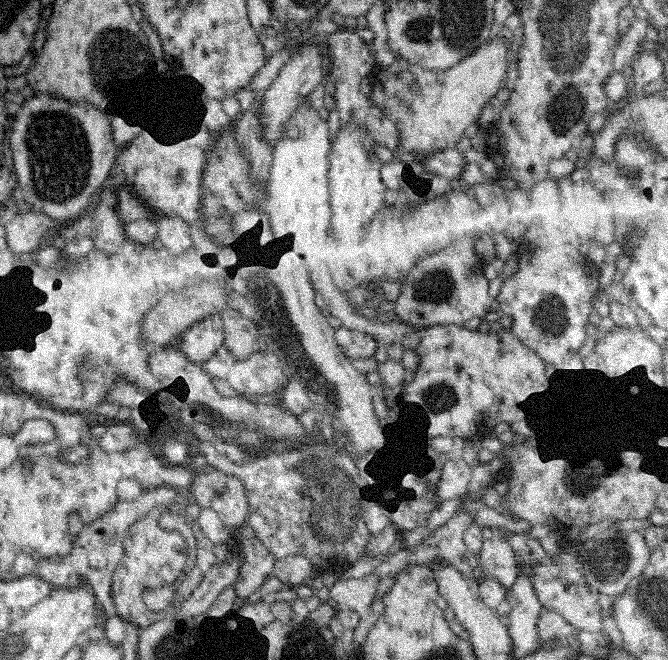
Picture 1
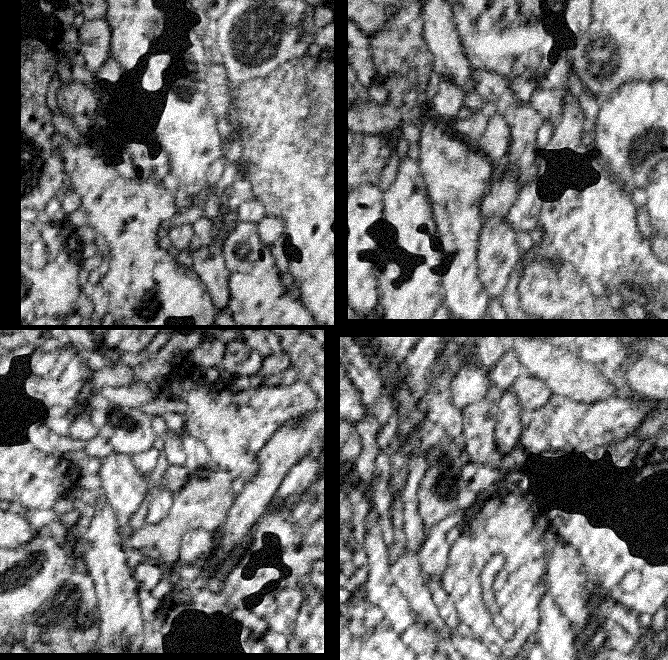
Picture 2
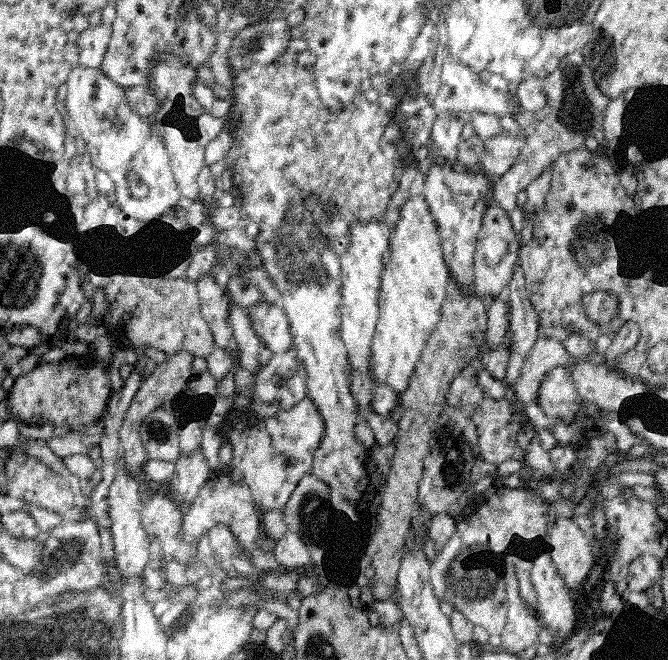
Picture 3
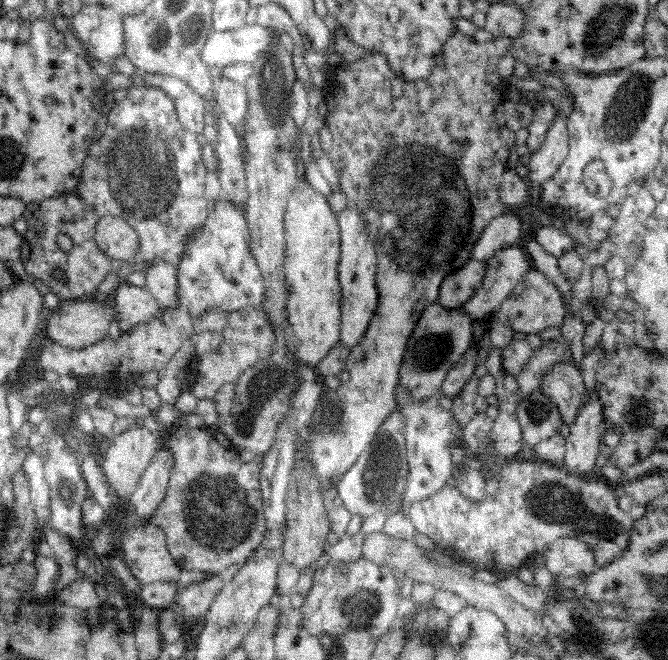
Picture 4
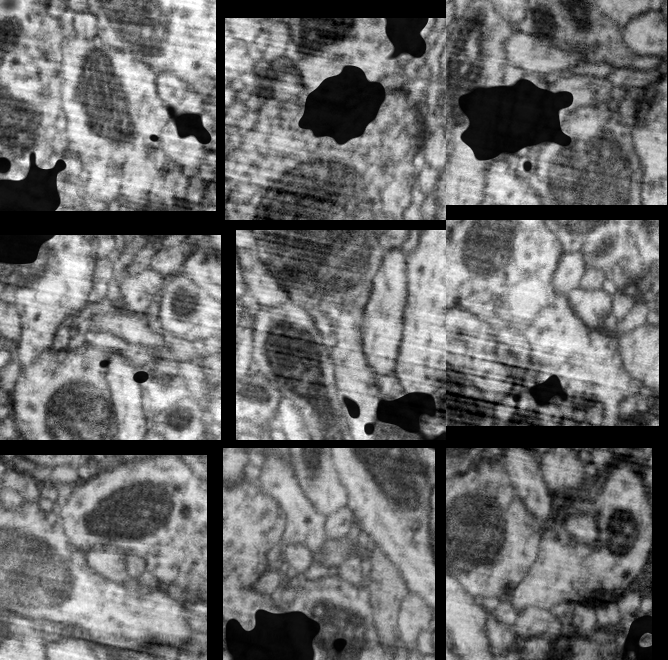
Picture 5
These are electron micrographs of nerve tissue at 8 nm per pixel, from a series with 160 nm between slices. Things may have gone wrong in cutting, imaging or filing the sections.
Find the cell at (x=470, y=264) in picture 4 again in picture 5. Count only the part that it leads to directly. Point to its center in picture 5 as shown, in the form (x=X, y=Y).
(x=267, y=290)

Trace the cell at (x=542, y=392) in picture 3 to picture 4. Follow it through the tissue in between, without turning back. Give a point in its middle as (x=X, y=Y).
(x=136, y=307)

